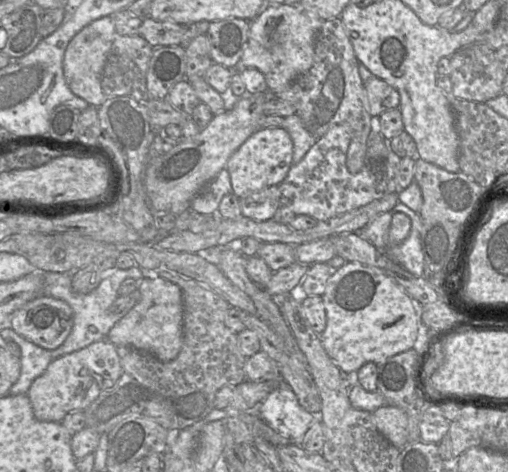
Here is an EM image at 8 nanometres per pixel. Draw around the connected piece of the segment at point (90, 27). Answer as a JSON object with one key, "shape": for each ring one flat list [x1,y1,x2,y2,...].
{"shape":[[110,16,97,19,81,29,69,42,63,59,63,73,69,89,89,105,100,107,106,100,101,80,107,55,116,37,116,30]]}

